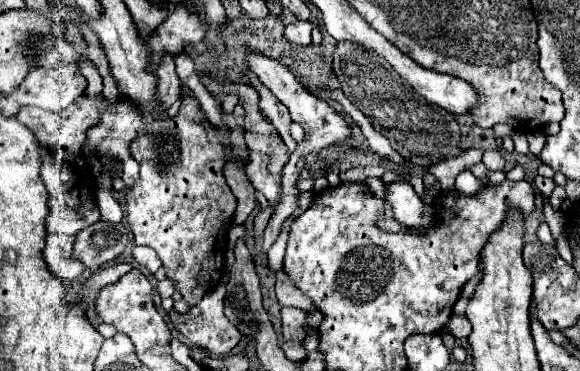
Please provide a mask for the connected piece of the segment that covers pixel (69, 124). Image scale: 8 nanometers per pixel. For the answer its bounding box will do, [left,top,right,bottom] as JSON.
[18,94,108,152]

